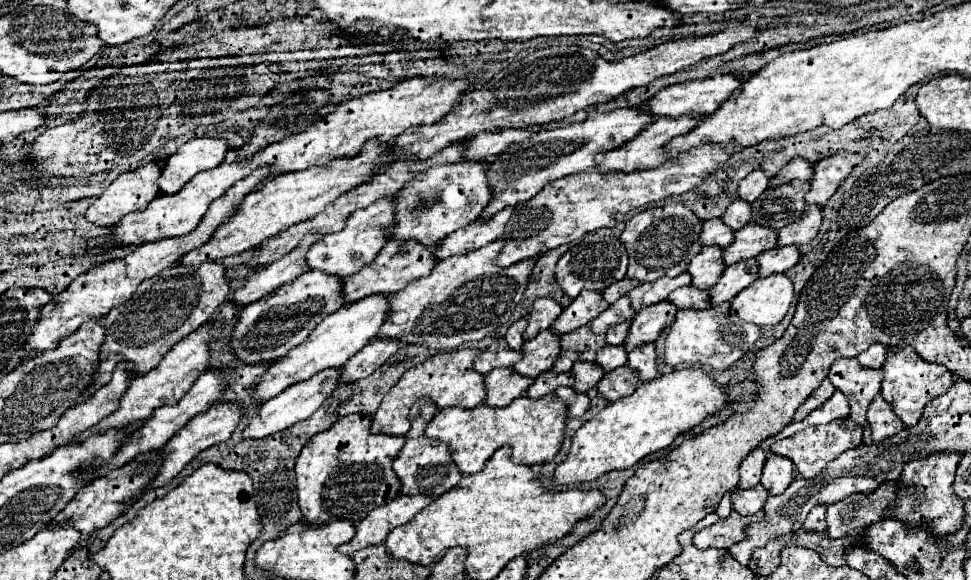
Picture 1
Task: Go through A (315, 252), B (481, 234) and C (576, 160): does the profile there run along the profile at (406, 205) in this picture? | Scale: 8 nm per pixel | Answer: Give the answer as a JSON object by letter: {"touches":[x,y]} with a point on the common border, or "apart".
{"A":{"touches":[393,219]},"B":{"touches":[456,230]},"C":{"touches":[489,190]}}

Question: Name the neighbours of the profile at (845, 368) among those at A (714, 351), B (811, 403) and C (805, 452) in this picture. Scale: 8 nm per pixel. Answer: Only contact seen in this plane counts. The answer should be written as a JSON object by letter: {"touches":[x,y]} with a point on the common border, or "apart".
{"A":"apart","B":{"touches":[831,383]},"C":{"touches":[855,421]}}

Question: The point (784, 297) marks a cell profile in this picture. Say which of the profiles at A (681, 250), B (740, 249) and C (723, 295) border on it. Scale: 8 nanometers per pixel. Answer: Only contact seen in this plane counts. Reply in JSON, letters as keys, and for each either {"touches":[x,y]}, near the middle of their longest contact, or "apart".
{"A":"apart","B":"apart","C":{"touches":[742,290]}}

